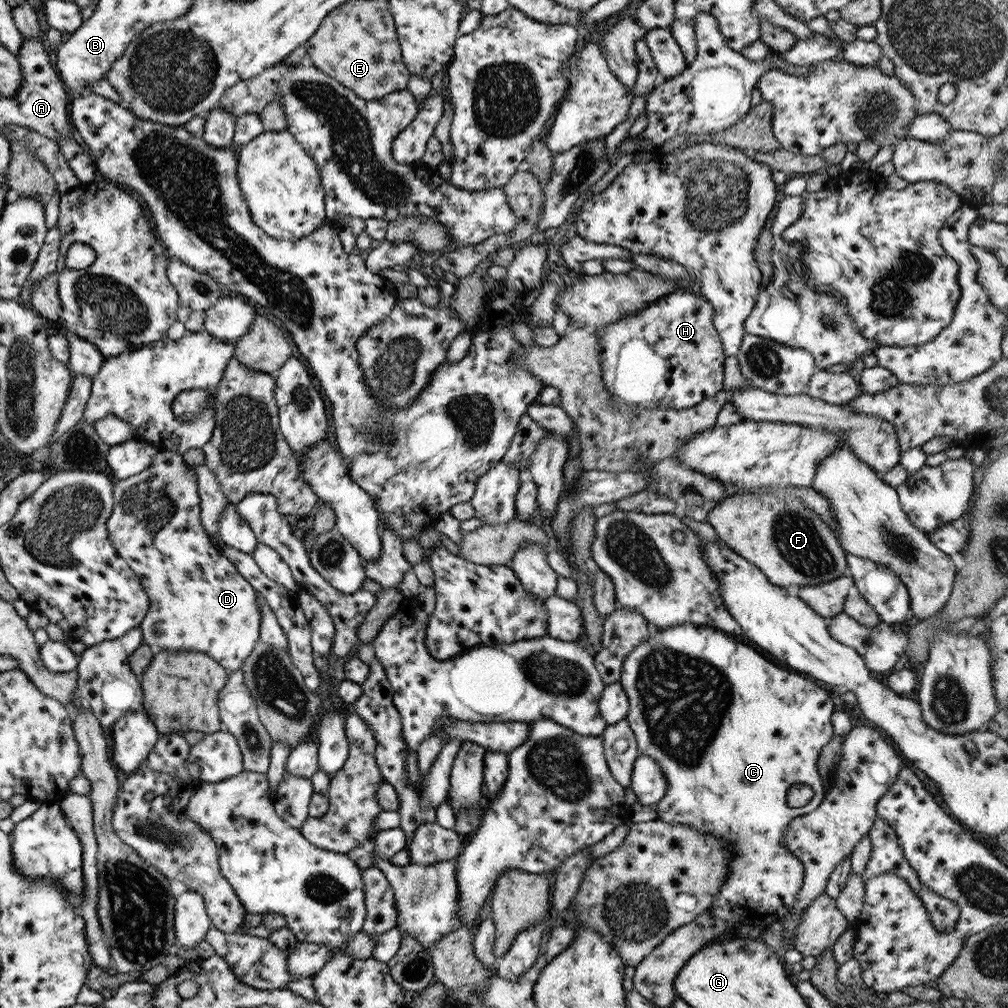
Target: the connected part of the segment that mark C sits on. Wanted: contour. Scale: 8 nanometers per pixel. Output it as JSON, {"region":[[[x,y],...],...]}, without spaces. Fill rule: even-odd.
{"region":[[[690,623],[678,624],[678,626],[672,626],[666,630],[658,629],[654,637],[640,642],[624,658],[620,684],[624,687],[629,699],[629,713],[626,719],[635,734],[638,752],[640,755],[654,758],[660,764],[660,768],[666,776],[666,782],[668,782],[666,795],[657,804],[657,818],[668,824],[686,824],[686,828],[698,828],[700,832],[706,832],[706,836],[718,836],[718,838],[726,840],[726,844],[732,852],[728,875],[726,875],[724,883],[720,885],[715,902],[706,912],[709,912],[714,919],[719,919],[724,923],[733,923],[738,927],[743,925],[747,918],[756,919],[760,924],[768,924],[768,928],[782,921],[794,909],[805,876],[803,862],[782,846],[784,831],[794,817],[810,814],[824,800],[826,790],[823,787],[820,772],[818,772],[818,759],[822,747],[826,746],[834,735],[831,718],[835,706],[830,694],[826,692],[823,685],[775,662],[763,652],[742,642],[740,637],[726,634],[726,632],[710,628],[710,626],[696,626]],[[792,784],[808,784],[814,790],[814,798],[800,810],[790,810],[786,804],[786,796],[788,796],[788,790]]]}

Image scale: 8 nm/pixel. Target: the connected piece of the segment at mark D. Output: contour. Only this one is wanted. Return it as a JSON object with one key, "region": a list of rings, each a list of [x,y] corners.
{"region":[[[157,452],[146,470],[113,484],[114,506],[107,520],[107,530],[114,549],[134,570],[149,598],[148,612],[139,626],[143,642],[155,651],[204,652],[228,672],[234,672],[241,668],[260,639],[262,609],[258,605],[257,590],[235,570],[202,526],[195,472],[180,454]]]}

